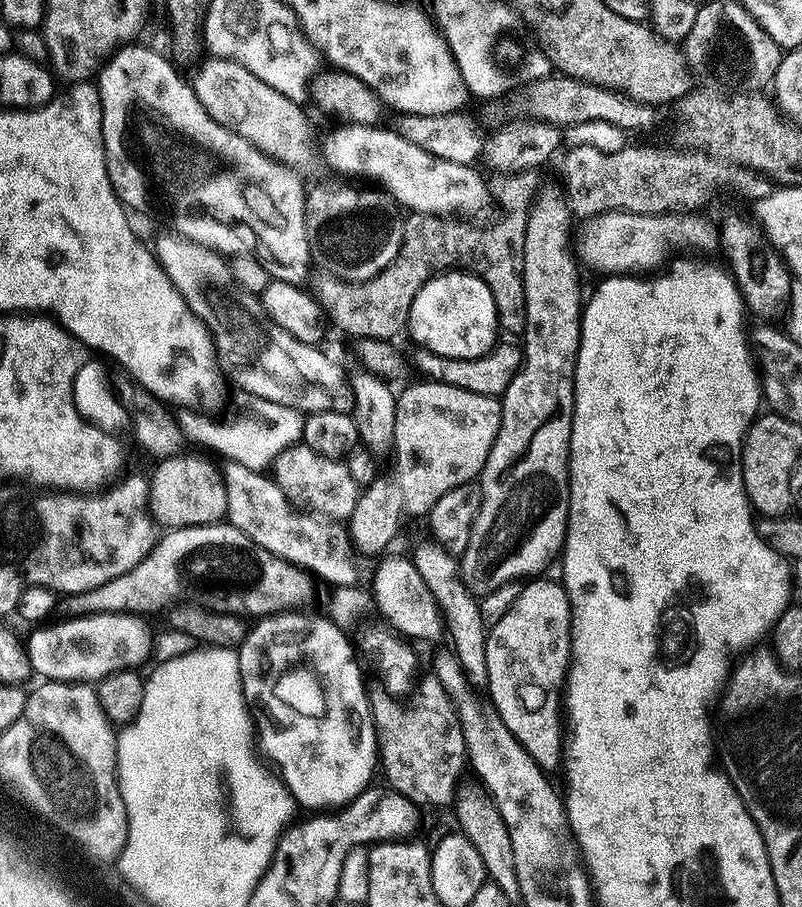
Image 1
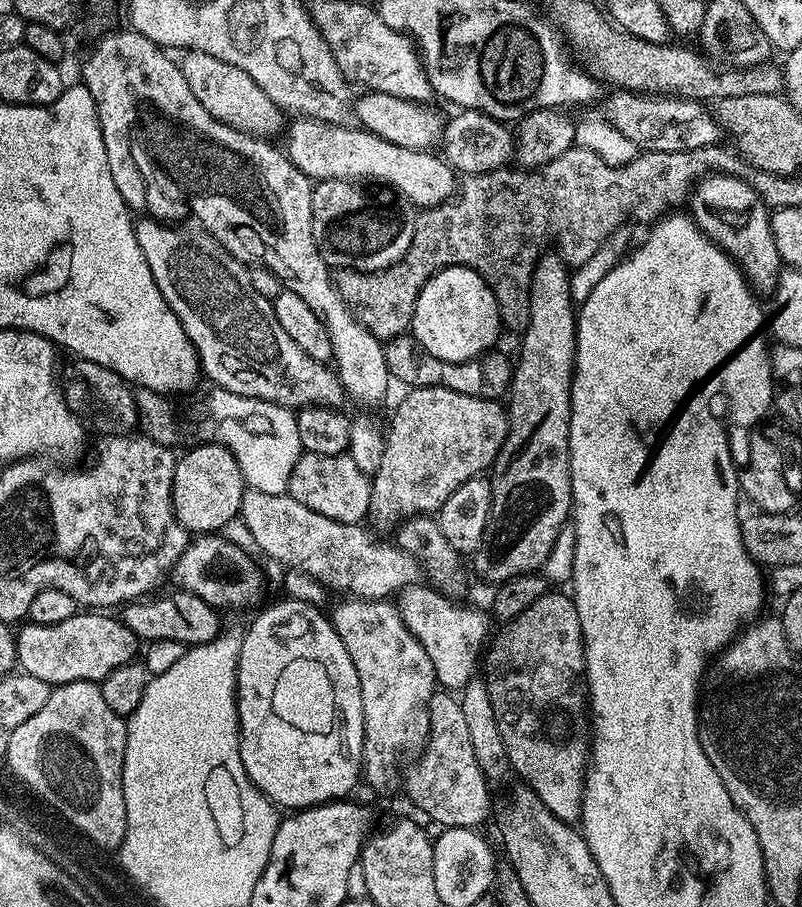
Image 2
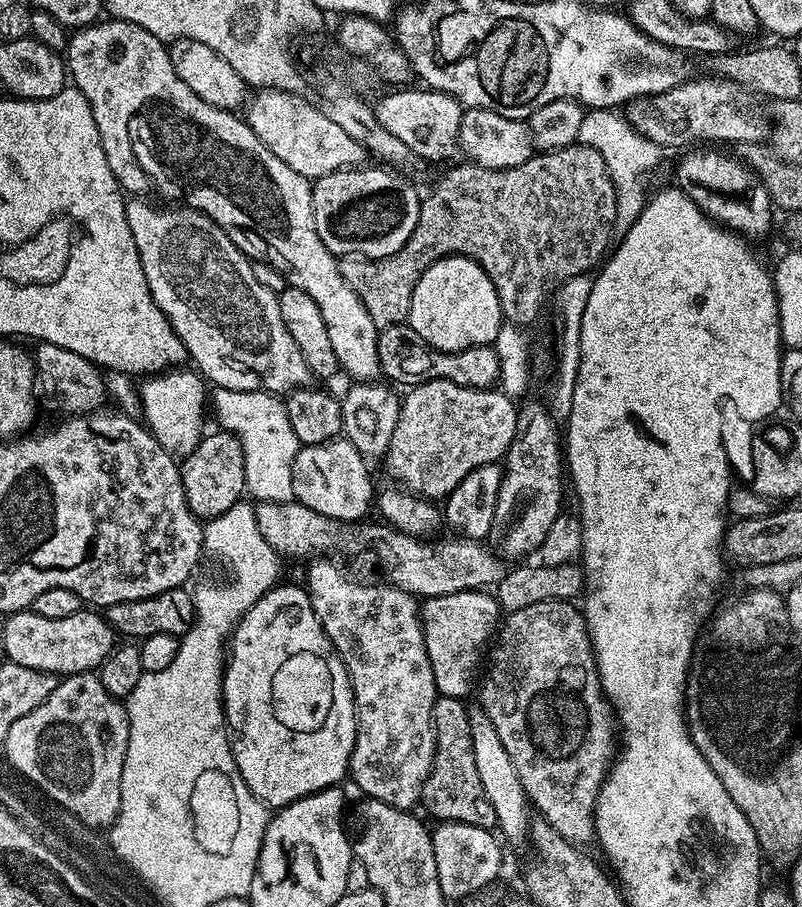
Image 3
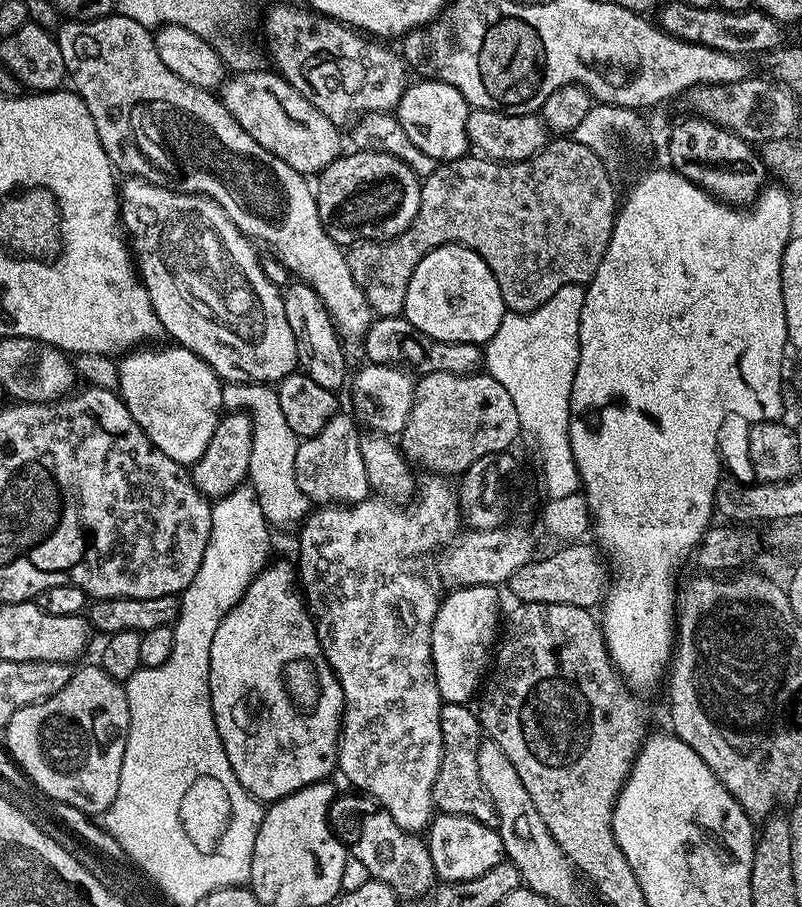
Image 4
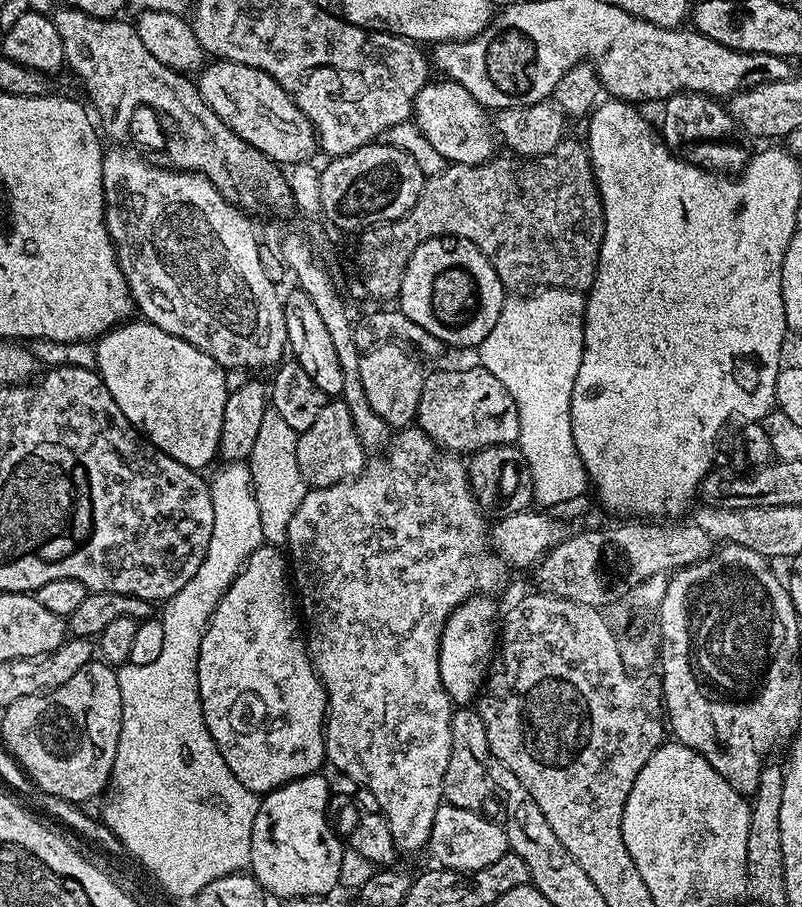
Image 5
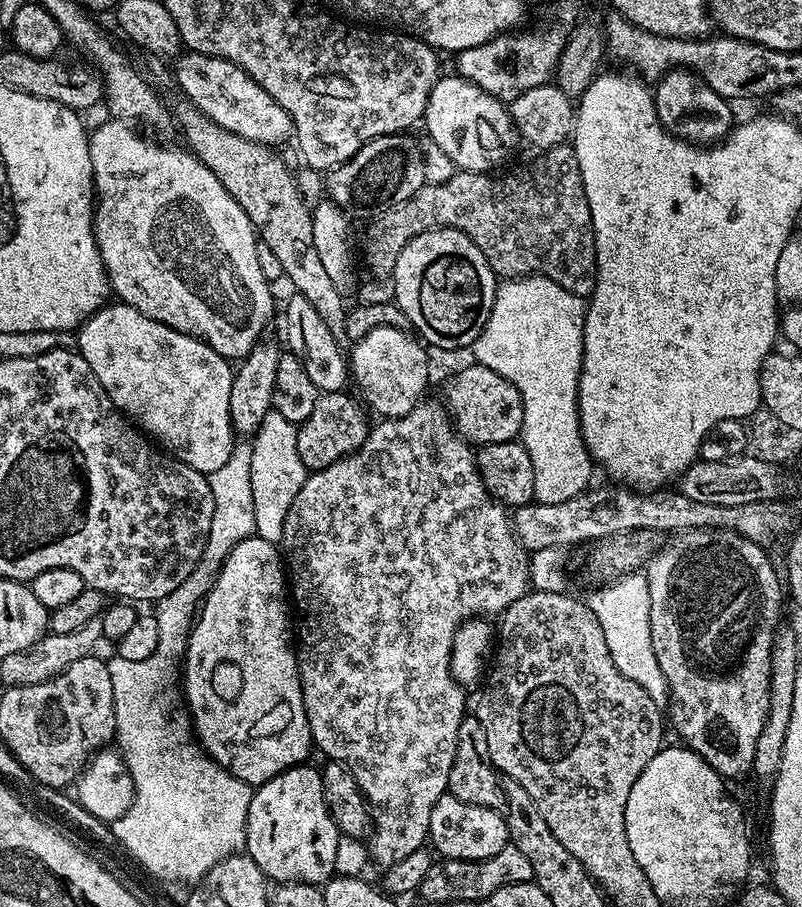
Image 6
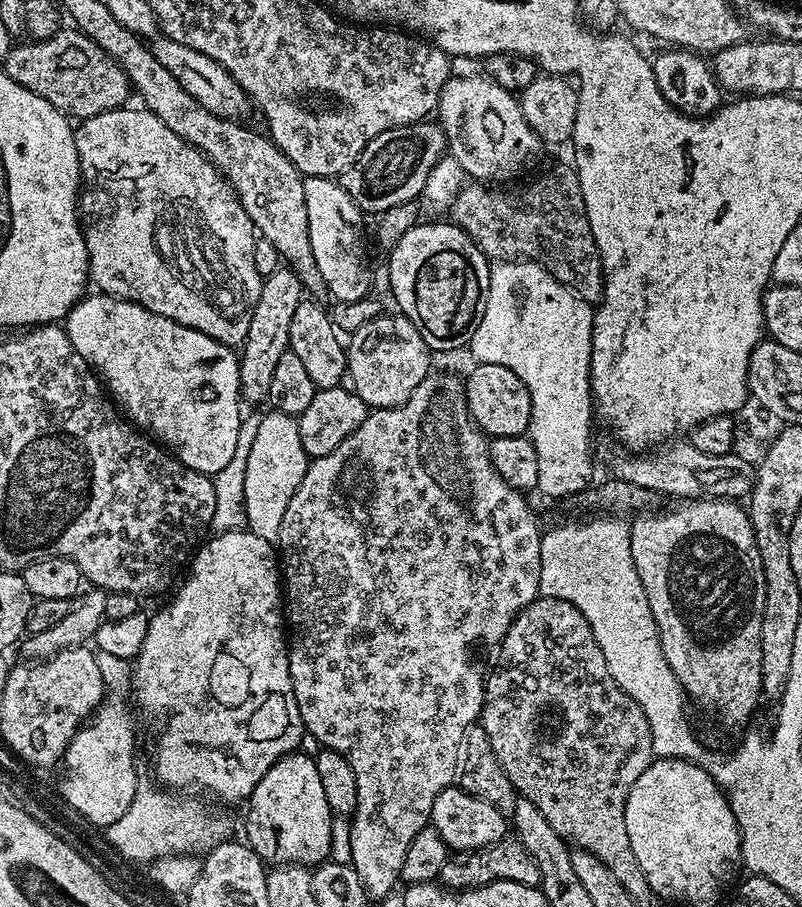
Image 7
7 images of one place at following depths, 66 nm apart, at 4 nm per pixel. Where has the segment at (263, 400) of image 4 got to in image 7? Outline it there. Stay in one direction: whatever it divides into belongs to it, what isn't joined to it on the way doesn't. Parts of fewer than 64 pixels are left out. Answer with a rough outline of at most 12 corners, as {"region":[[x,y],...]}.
{"region":[[265,411],[246,462],[247,531],[279,541],[310,457]]}

